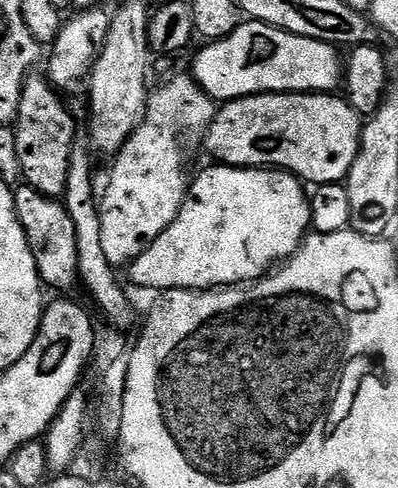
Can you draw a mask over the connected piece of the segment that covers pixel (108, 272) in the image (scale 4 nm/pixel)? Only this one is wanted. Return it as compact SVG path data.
M75 146L72 161L68 169L68 181L64 202L68 209L68 217L72 217L72 225L76 225L76 255L78 257L78 278L81 286L90 290L98 311L118 331L126 331L134 323L134 311L124 288L118 284L116 268L104 255L101 244L101 213L99 211L100 195L94 192L94 171L90 168L90 159L86 156L85 146Z

